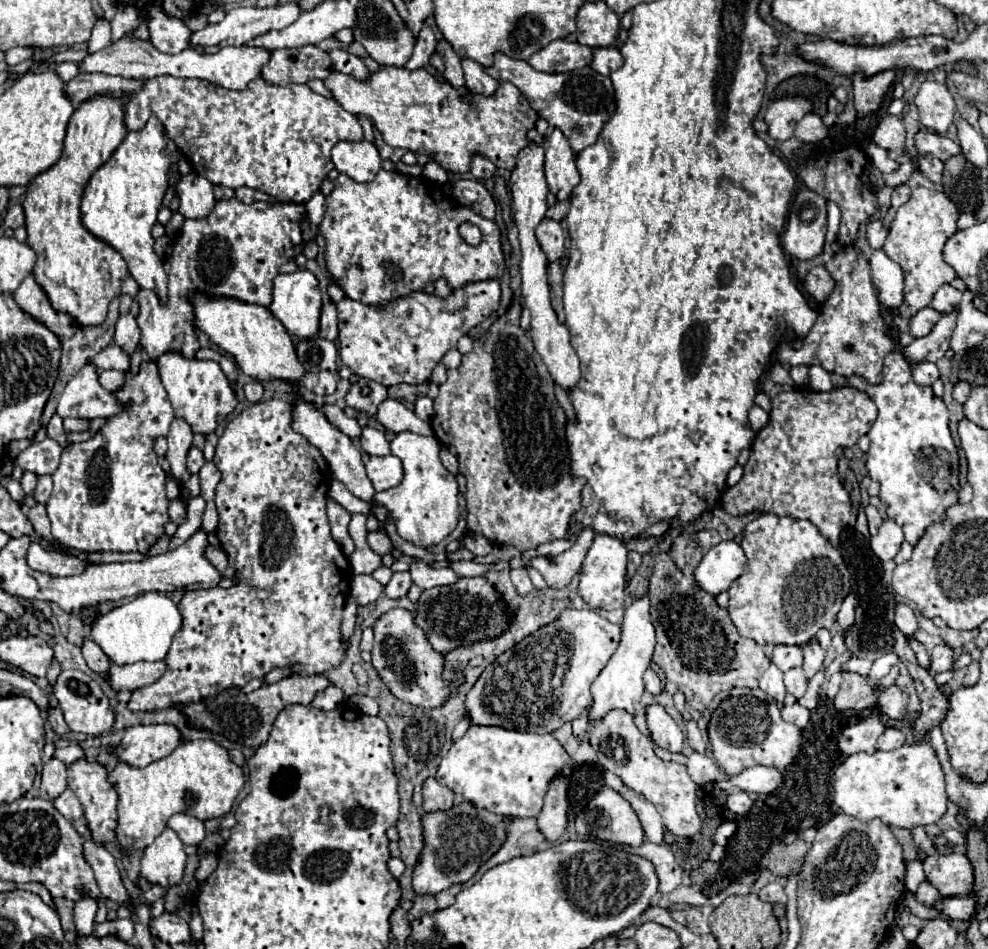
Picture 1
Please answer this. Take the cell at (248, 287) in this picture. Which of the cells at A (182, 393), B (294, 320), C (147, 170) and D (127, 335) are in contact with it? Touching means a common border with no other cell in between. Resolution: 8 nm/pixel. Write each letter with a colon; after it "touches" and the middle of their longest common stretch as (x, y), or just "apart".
A: touches (177, 353)
B: touches (272, 289)
C: touches (167, 287)
D: touches (139, 329)

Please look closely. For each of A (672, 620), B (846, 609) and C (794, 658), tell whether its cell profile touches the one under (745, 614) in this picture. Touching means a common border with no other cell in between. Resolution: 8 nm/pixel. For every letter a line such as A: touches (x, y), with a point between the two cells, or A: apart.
A: touches (739, 632)
B: touches (840, 605)
C: touches (788, 644)

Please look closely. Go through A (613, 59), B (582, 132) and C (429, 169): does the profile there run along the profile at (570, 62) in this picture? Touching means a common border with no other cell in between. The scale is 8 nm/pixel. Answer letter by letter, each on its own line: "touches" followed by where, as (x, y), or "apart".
A: touches (592, 56)
B: touches (554, 72)
C: apart

